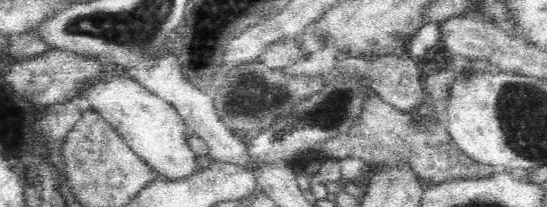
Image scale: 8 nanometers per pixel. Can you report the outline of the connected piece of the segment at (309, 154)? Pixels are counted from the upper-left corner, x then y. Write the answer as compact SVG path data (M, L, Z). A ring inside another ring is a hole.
M371 93L370 96L366 96L366 100L362 100L362 109L359 110L359 116L355 118L355 124L352 124L346 133L338 133L336 137L319 142L318 145L311 146L310 149L302 150L300 157L288 162L288 165L292 169L295 166L303 168L307 162L316 158L340 160L350 156L364 160L368 168L380 165L402 165L403 162L406 162L414 169L414 173L418 174L424 185L438 185L439 182L452 181L455 178L482 179L497 172L497 168L494 166L474 161L474 159L460 151L449 134L449 125L444 120L440 120L436 112L400 111L390 103L382 100L375 93Z

